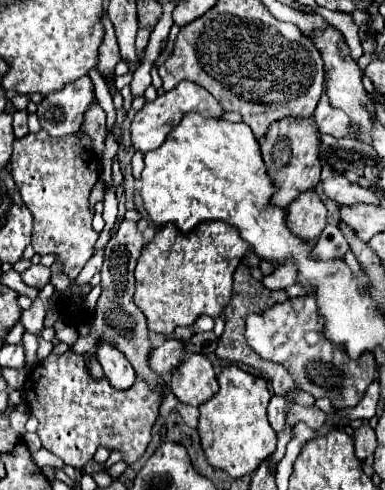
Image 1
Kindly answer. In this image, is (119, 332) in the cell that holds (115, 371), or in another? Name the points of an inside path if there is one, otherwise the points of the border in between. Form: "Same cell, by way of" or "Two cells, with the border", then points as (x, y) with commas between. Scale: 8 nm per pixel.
Two cells, with the border (95, 354), (97, 353), (97, 344), (100, 339), (115, 345), (127, 357), (139, 378)

